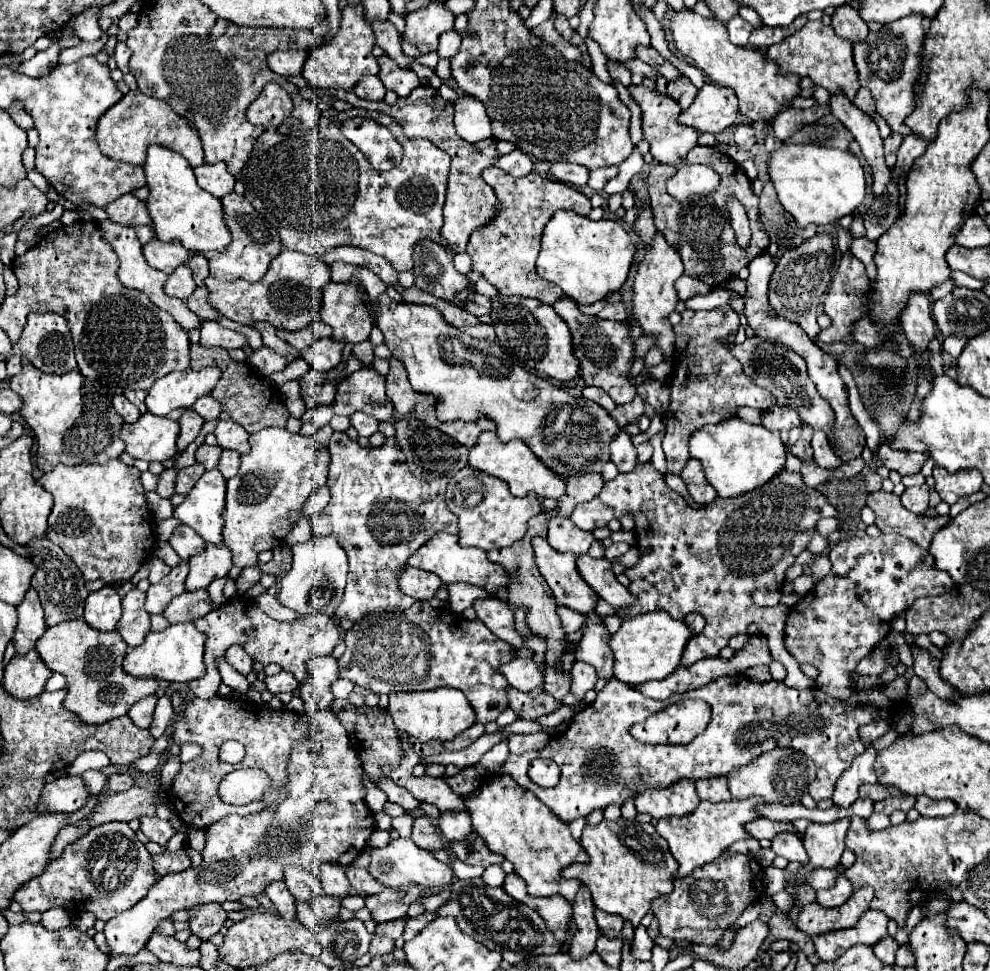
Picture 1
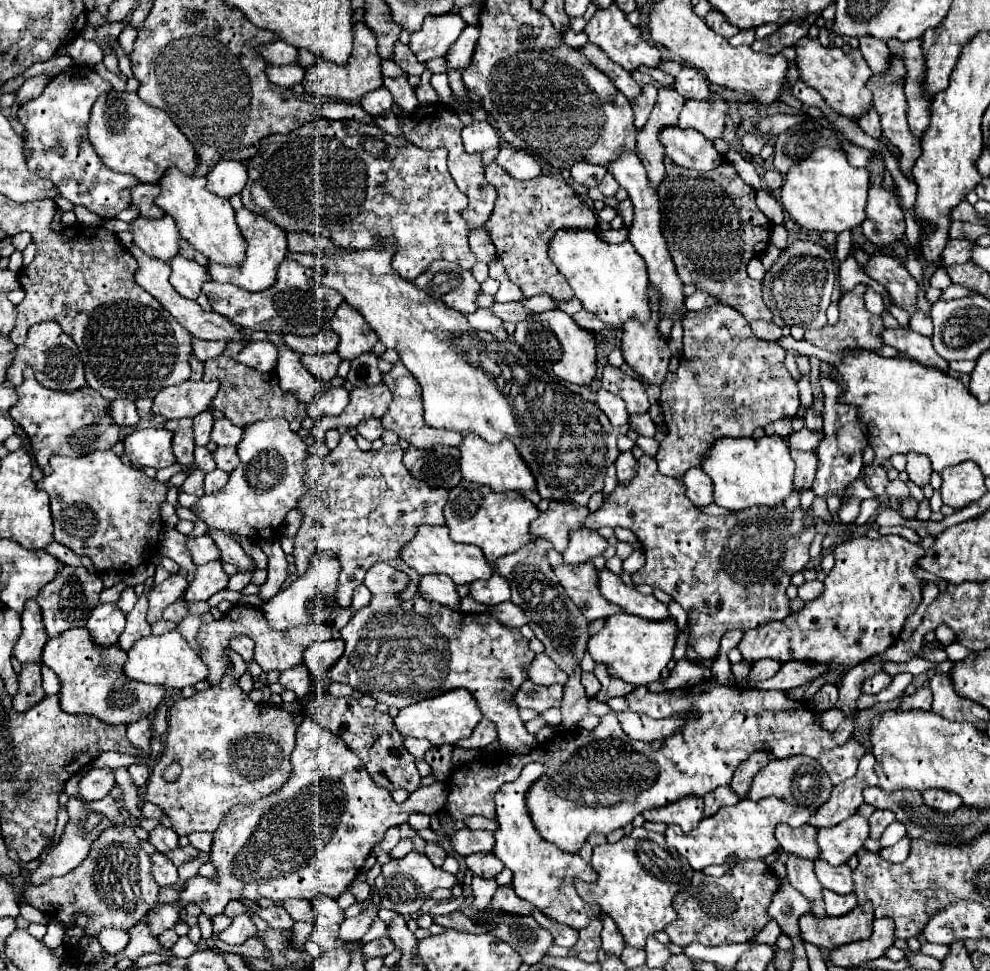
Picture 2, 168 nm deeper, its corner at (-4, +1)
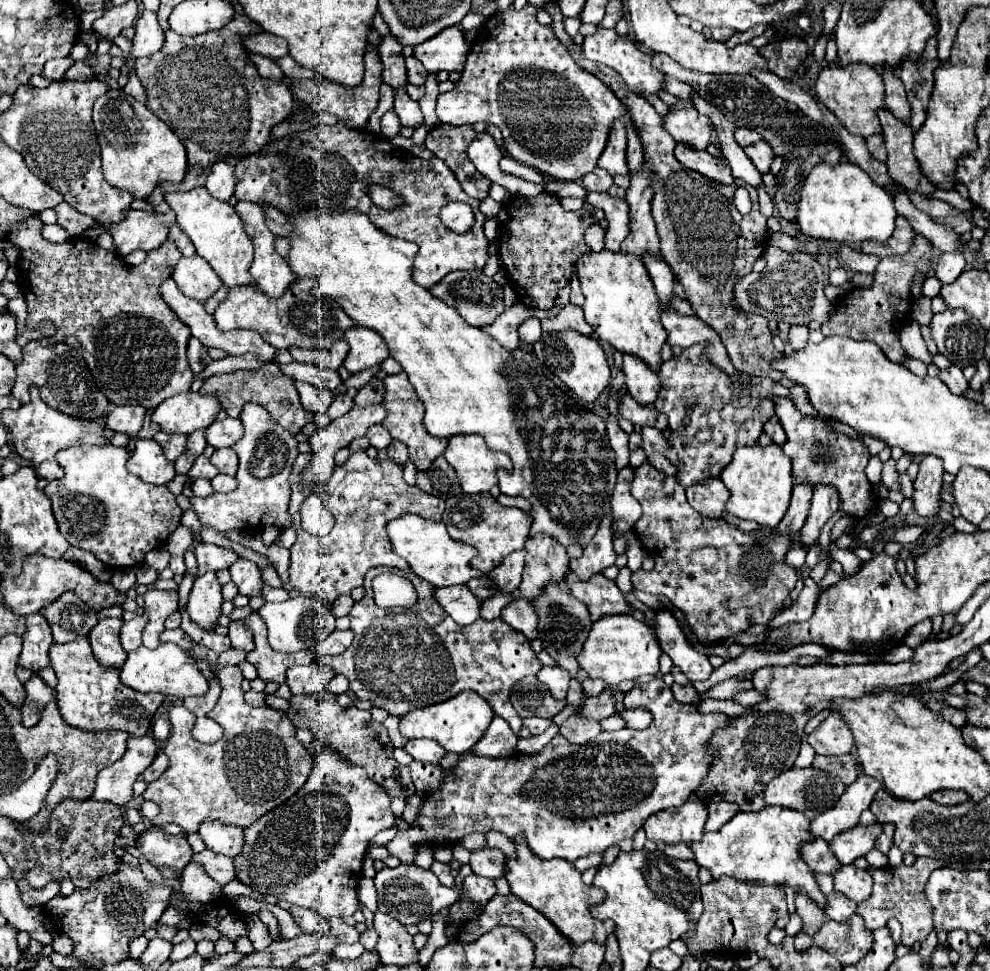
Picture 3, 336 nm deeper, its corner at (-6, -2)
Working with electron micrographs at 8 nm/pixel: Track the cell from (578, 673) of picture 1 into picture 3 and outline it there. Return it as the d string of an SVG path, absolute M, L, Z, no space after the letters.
M585 679L585 681L583 681L583 691L585 691L587 697L601 695L603 689L605 689L605 681L593 681L593 679Z

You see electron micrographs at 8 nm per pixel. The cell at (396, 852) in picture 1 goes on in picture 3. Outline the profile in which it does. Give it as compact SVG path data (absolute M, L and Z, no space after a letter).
M415 863L399 865L395 869L383 867L375 875L375 889L377 889L379 911L389 913L393 919L397 919L403 925L409 925L409 923L417 925L421 919L431 917L439 909L453 905L459 897L459 891L455 891L451 887L443 887L431 869L417 867Z

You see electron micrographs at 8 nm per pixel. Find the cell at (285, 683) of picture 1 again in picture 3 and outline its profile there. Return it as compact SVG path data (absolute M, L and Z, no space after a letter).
M309 663L309 665L295 665L287 671L287 685L291 689L293 695L313 695L313 693L321 693L327 683L333 679L335 671L329 665L323 663Z

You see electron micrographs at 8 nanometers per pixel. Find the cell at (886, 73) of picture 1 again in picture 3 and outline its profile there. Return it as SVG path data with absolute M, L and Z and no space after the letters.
M889 109L877 111L883 139L887 147L887 167L889 175L901 183L905 189L921 195L931 195L935 187L927 181L927 177L921 173L919 163L913 155L913 129L905 125L901 119L897 119Z

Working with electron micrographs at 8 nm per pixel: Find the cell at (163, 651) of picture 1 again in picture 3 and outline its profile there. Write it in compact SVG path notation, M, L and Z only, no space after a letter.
M159 643L157 649L147 649L141 645L139 649L131 651L121 667L121 681L135 691L159 691L181 699L189 695L205 695L209 689L209 683L195 665L193 657L185 649L177 649L175 643Z

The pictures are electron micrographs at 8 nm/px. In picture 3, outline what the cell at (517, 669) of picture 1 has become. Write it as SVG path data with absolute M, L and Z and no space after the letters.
M543 667L539 673L537 673L539 681L545 683L549 687L549 691L553 693L555 699L565 699L567 695L567 689L569 689L569 673L561 667Z

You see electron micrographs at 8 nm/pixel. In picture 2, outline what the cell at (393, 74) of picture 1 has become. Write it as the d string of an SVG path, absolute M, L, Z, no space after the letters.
M399 76L399 78L385 78L383 86L393 94L395 104L405 110L405 112L415 112L419 108L417 96L415 96L415 88L407 82L407 76Z

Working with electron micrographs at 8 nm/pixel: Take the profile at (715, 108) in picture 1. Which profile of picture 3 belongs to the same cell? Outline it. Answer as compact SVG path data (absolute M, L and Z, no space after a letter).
M691 103L671 109L663 119L663 127L677 143L691 145L693 149L707 149L713 133L709 117L699 115Z

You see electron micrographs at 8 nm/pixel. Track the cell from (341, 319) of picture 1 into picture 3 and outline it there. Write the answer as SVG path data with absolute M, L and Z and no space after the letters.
M353 325L351 329L347 329L343 333L343 339L351 347L345 361L343 361L343 365L347 367L349 373L373 367L373 365L381 363L385 357L389 357L385 339L381 339L379 333L375 333L369 327Z

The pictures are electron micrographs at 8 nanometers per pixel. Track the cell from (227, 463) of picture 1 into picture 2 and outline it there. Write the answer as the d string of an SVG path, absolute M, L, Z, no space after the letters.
M217 448L213 452L213 458L217 462L217 468L225 472L233 472L239 466L239 456L235 448Z

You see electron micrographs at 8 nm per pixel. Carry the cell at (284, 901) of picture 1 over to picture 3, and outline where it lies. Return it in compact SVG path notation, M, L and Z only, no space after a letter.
M291 905L289 913L293 915L295 923L305 931L305 933L329 933L329 923L321 915L313 913L311 909Z

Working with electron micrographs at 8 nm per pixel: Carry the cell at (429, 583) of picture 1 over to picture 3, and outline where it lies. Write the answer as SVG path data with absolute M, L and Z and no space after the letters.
M467 585L437 587L435 599L447 611L447 615L451 615L453 621L459 625L471 625L475 619L479 619L481 599L477 599L467 589Z

